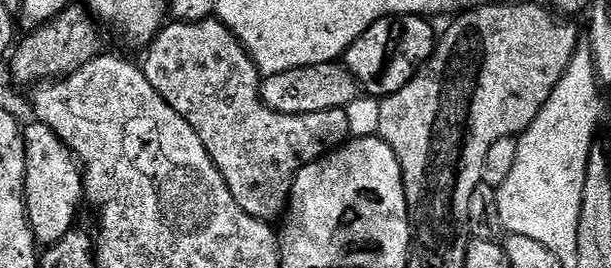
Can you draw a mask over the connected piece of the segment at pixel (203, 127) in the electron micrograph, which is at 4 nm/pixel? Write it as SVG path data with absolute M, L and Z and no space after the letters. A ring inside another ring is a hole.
M218 18L202 19L196 23L168 22L163 30L151 40L146 51L147 56L141 59L141 66L145 77L149 77L149 85L153 85L153 89L157 89L157 93L161 97L165 97L168 105L173 109L177 109L177 113L181 113L181 117L185 117L185 121L189 121L193 133L197 133L197 137L201 137L201 145L205 145L205 149L209 153L213 165L221 173L225 185L229 185L229 193L233 193L233 201L237 201L237 205L241 205L241 209L245 209L245 213L249 213L249 217L264 221L278 220L287 210L287 202L291 199L293 181L297 177L299 170L305 165L309 165L313 161L317 161L318 159L322 159L323 156L331 154L332 151L337 150L338 147L343 146L344 143L352 138L351 130L349 129L349 117L344 109L329 109L325 113L282 115L266 107L263 104L263 98L259 96L261 76L255 68L254 61L249 58L242 43L239 42L235 35L223 23L219 22Z

